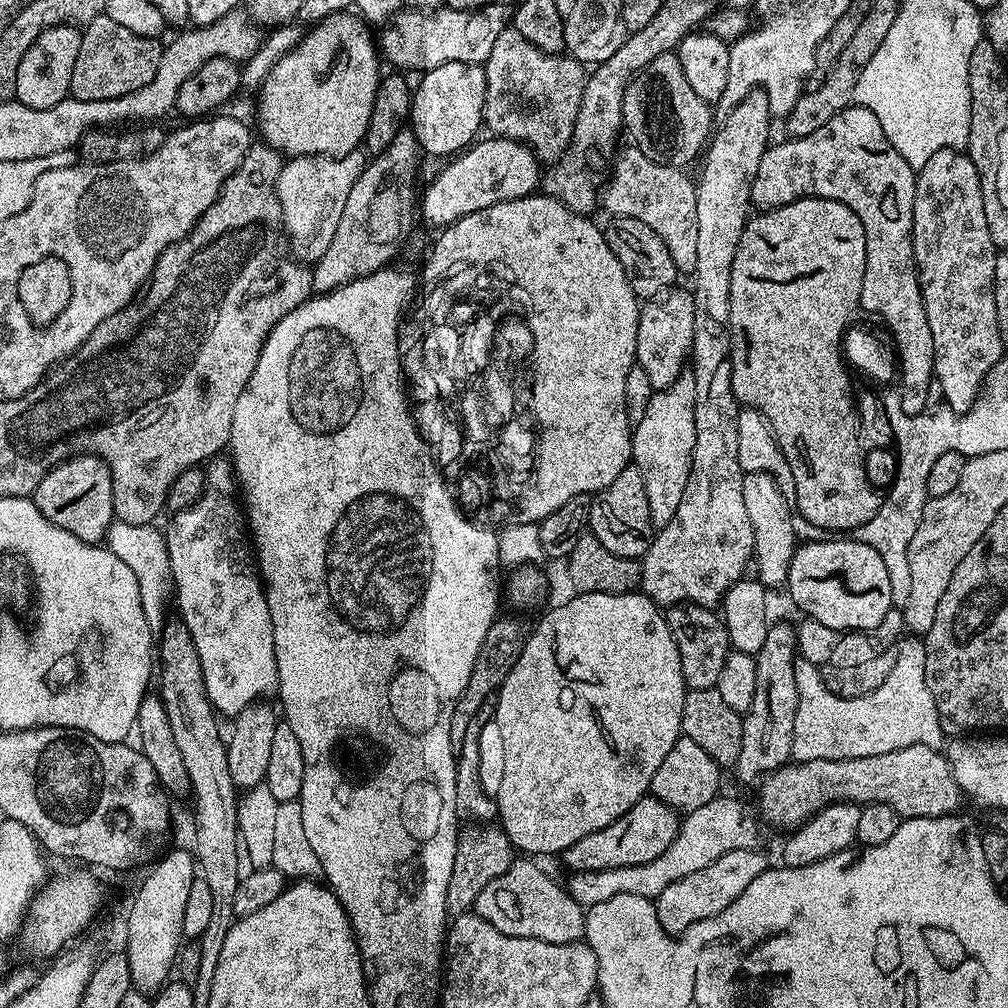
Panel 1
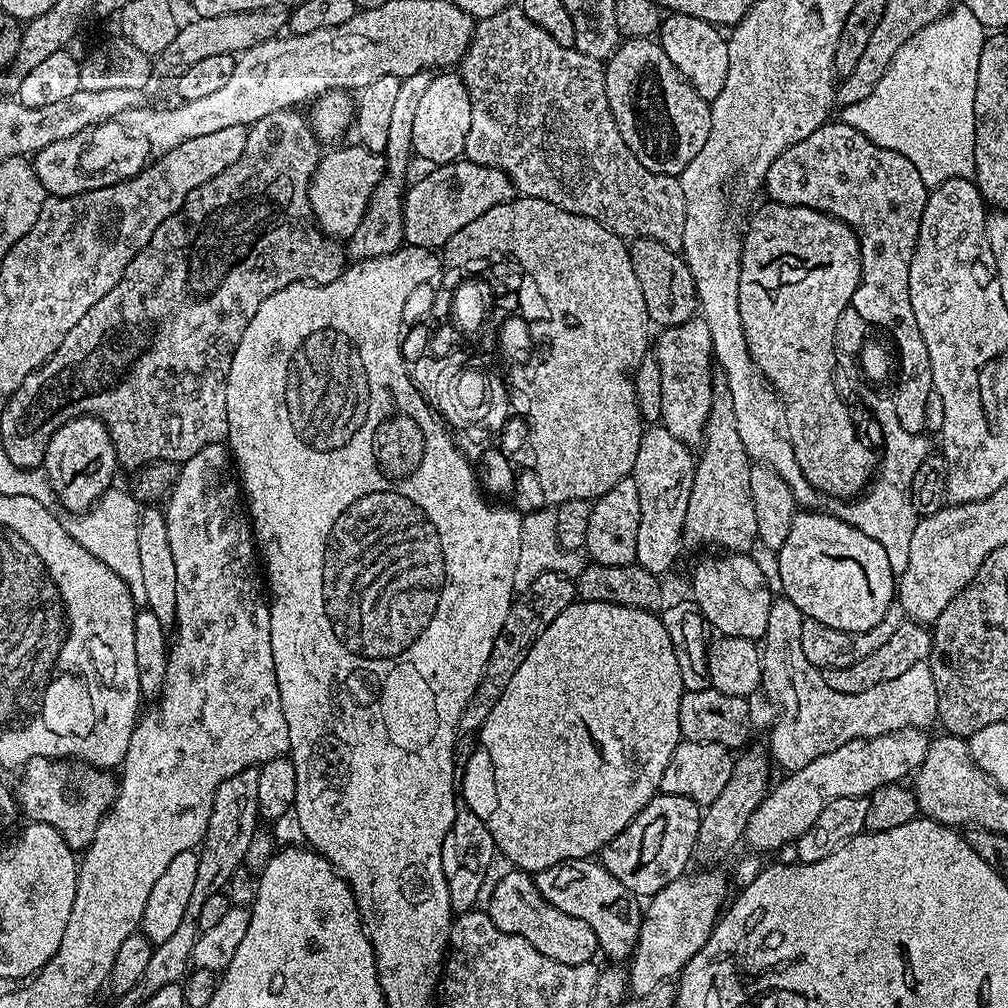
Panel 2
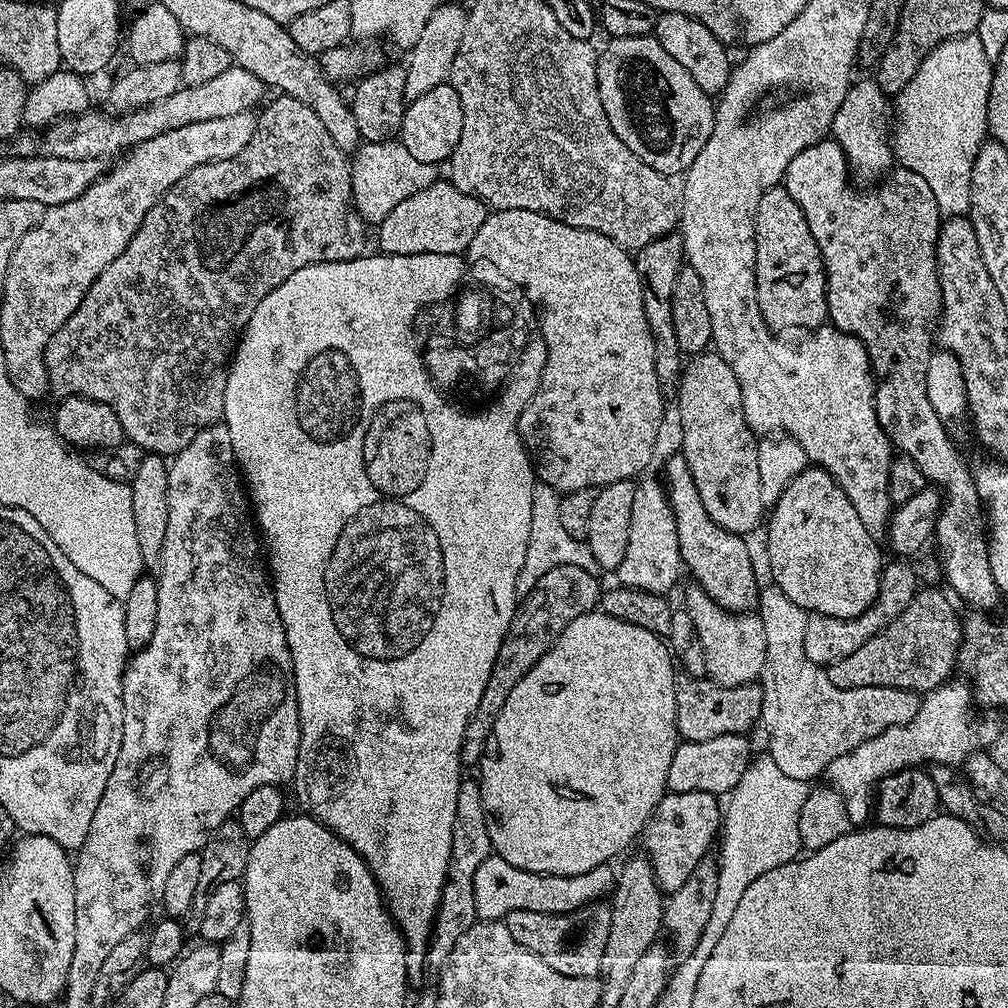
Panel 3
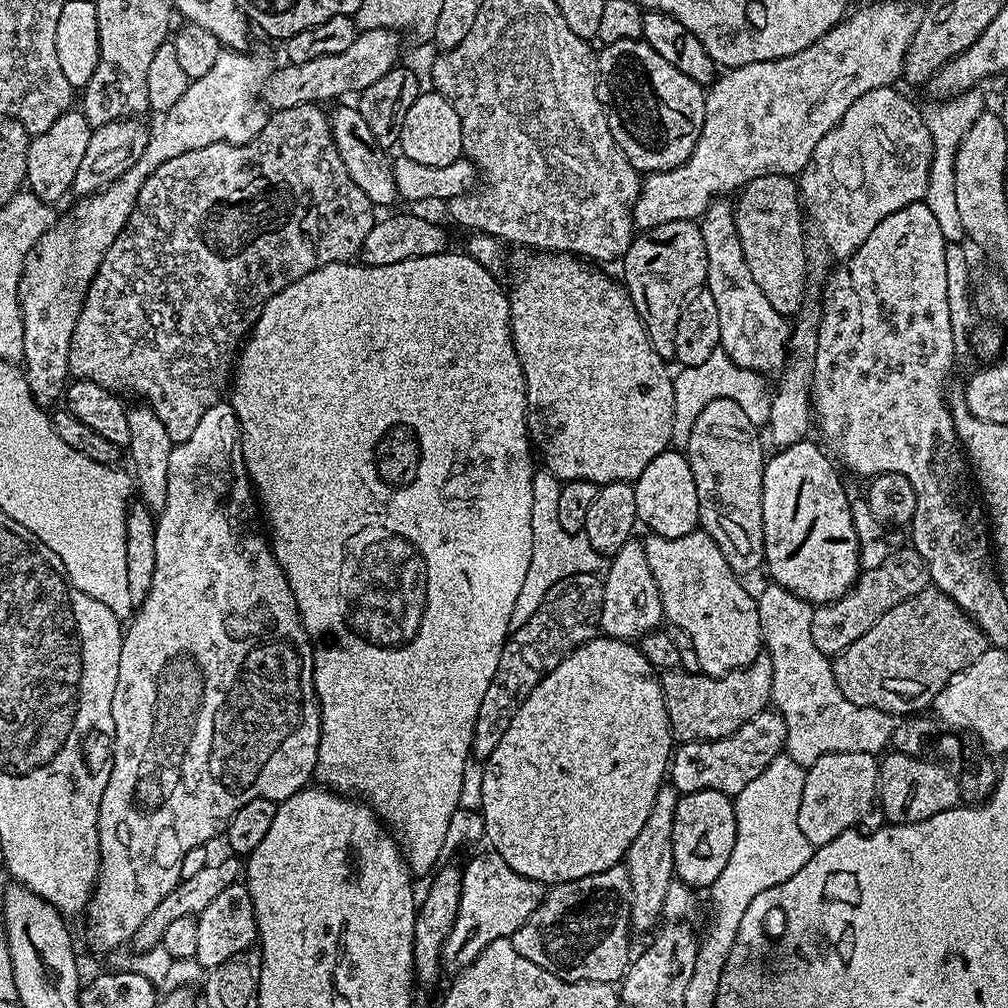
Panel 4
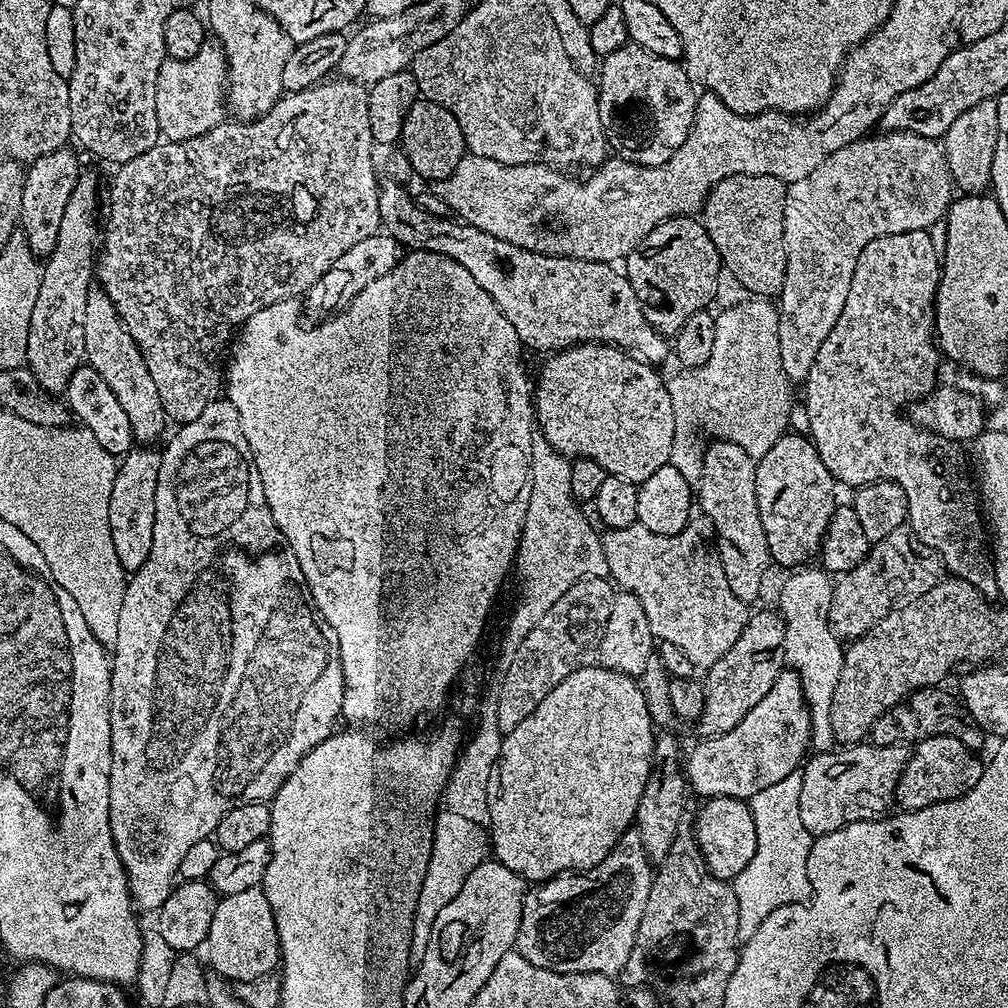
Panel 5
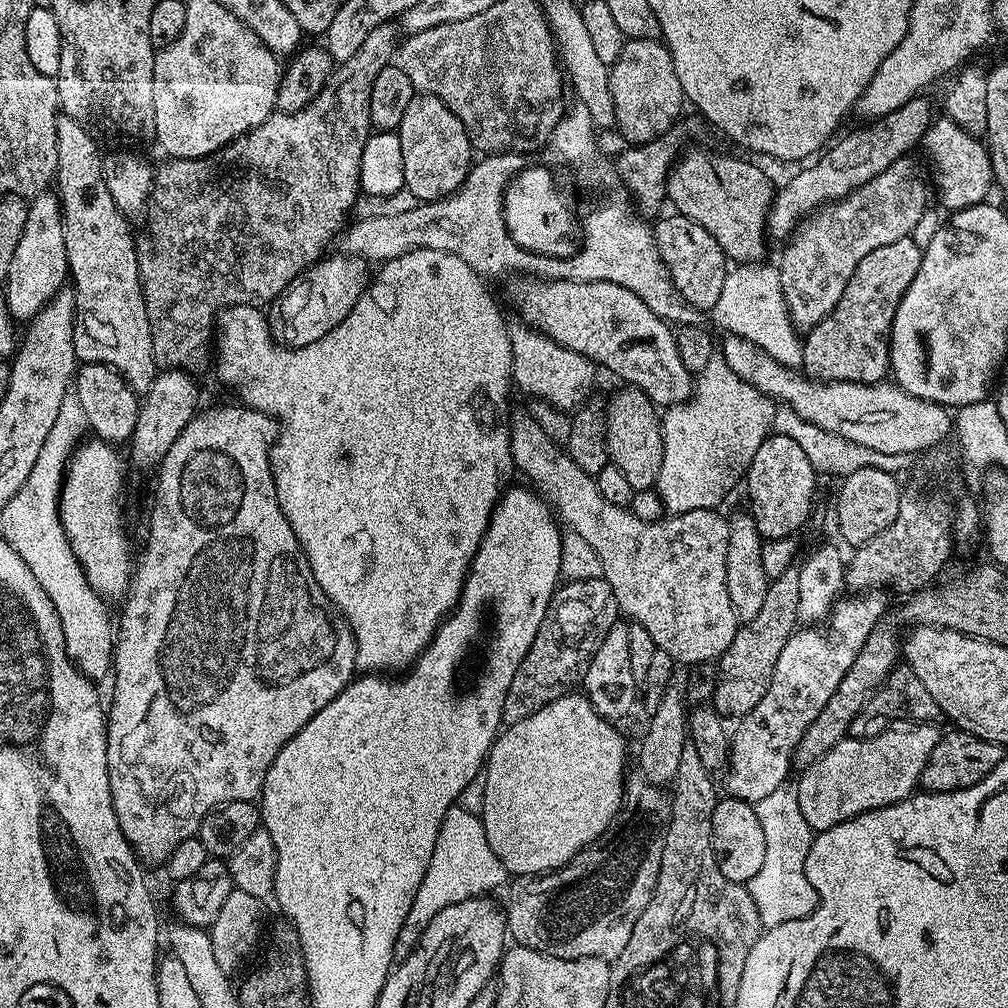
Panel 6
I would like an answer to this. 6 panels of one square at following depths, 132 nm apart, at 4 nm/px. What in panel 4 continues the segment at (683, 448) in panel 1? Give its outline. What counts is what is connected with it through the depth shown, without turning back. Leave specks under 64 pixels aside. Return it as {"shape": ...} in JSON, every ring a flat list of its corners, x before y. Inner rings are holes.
{"shape":[[639,539,628,540,626,546,622,546,622,550,608,560,608,570,603,573,602,579,604,597,599,631,603,635,636,642,661,627,664,620,662,598,658,582,654,582,650,562,646,562,646,550]]}

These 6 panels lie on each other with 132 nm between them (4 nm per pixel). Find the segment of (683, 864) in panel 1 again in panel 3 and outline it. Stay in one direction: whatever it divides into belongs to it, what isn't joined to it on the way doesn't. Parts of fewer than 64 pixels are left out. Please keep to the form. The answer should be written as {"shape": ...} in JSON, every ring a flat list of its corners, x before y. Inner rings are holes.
{"shape":[[945,682,933,692,927,693,920,701,918,714,914,714,910,722,882,730,882,734,854,746,849,752,834,758,834,762,830,762,826,773,827,783,843,796,849,809,864,808,867,804,869,807,870,797,880,781,885,780,890,774,902,771,903,768,929,766,928,764,956,764,958,766,967,760,972,752,991,749,991,744,1000,736,999,722,992,716,983,716,982,713,976,712,974,692,967,683,964,683,965,685,952,683]]}

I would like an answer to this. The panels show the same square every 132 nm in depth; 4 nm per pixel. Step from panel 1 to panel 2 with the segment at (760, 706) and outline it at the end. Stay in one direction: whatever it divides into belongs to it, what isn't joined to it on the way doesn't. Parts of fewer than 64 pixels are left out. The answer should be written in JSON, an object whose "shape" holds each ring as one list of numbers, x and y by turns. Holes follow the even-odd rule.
{"shape":[[751,748,741,751,735,757,730,779,726,781,722,794,718,794,718,798,714,798,714,802,710,802,703,809,694,853,695,859,704,863,701,865,719,865,716,864,719,860,726,859,735,850,736,843,741,843,744,840,744,831,750,822,753,810,761,804,770,791,770,779,768,780,769,753,767,751,759,752,758,749]]}

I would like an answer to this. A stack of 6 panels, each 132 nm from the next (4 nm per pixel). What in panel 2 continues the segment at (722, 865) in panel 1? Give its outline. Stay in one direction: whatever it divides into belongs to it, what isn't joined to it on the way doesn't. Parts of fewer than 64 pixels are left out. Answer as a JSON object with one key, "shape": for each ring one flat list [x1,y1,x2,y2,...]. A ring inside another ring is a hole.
{"shape":[[720,870,700,871,704,872,693,871,670,882,670,886,662,886,662,890,643,905,640,933,627,965,628,991,633,997,649,996,663,984,675,981,690,958,706,946,716,921,725,911,729,899,727,878,716,872]]}

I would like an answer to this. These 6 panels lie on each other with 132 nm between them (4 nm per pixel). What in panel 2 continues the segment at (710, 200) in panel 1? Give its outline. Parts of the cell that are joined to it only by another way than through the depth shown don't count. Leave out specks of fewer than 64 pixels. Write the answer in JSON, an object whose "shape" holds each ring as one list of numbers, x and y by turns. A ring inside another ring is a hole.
{"shape":[[722,374,713,375,710,414,704,423,704,443,698,452,694,486,690,490,690,506,686,506,684,543,690,549,723,550,725,553,747,553,758,540,758,517,754,515,754,502,750,490,752,464,738,435,738,421,734,419,734,398,728,380]]}

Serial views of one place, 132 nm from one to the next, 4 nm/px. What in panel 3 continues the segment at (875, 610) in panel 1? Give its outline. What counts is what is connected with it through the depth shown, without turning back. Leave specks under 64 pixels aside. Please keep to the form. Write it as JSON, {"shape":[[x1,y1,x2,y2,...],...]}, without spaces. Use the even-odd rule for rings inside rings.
{"shape":[[809,466,793,478,790,486,786,486,784,493,778,497,775,504,771,505,770,519,767,521,766,529,769,536,770,566,773,567,774,584,775,587,782,590,782,594,786,594,786,598,790,598,790,602,798,602,798,606,809,614,833,616,834,618,854,618,875,602,880,589,880,573,882,571,880,548,876,545,879,544,877,537,870,535,866,526,862,526,862,518,858,518,858,510,854,510,850,498,846,498,846,494,842,490,842,486,838,486,838,482,825,468]]}

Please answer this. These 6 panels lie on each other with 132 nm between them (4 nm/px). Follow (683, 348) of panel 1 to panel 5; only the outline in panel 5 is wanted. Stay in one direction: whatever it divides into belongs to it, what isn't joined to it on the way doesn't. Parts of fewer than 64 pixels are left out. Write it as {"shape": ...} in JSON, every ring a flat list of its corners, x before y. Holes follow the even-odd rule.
{"shape":[[714,440,704,452,702,474,698,485,698,508,708,517,718,537,722,570,726,570,726,582,734,590,734,598,746,605,759,601,760,589,768,568,772,564,772,555,766,546,766,530,762,530,762,514,758,514,758,494,756,493,756,461,742,446,729,440]]}

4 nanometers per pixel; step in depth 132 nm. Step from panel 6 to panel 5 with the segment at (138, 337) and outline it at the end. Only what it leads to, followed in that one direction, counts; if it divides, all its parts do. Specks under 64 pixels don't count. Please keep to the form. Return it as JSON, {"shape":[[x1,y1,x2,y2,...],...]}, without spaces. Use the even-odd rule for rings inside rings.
{"shape":[[92,286,86,301,86,342,84,354,86,363,102,374,106,386,114,393,114,398,122,405,126,419,130,422,133,441,140,446,152,446,164,432,166,417,162,406,162,394,158,394,158,386,154,386,154,378,150,378,150,370,146,370,146,362,130,334,120,321,118,310,114,310,114,302,105,294,104,289]]}

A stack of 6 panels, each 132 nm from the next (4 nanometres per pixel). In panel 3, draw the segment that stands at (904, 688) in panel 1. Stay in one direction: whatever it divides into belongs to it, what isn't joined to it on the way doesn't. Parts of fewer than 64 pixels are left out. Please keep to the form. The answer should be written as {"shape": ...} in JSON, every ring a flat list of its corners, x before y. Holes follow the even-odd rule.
{"shape":[[775,586,760,589,758,615,762,626,766,626,766,662,762,673,762,714,760,724,768,735,767,755,774,758,782,774,812,782,815,776,823,777,830,762,846,754,862,742,882,734,882,730,910,722,918,714,921,697,910,690,887,688,886,686,862,686,861,688,839,688,830,682,827,671,821,665,810,662,804,649,804,631,809,613,790,602,786,594]]}

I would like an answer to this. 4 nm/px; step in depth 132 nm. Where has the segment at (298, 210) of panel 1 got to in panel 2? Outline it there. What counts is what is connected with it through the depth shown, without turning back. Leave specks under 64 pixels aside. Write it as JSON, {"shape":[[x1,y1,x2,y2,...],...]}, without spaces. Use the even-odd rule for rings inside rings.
{"shape":[[359,146,336,148,321,155,316,172,308,181,308,197,316,216,316,225,326,236,349,238,355,233,384,171,385,157]]}

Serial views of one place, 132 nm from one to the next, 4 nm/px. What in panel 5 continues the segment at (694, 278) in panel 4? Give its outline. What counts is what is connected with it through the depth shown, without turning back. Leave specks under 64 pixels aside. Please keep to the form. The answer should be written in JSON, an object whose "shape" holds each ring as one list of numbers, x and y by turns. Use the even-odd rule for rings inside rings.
{"shape":[[675,216,650,230,642,242,623,261,622,271,627,276,630,286,634,286,634,294,638,294,638,302,642,306,642,314,646,314,646,322,654,326,665,338,675,337,686,326,687,319,695,312,703,312,716,296,720,288,722,265,720,255,710,242,710,234,699,219,692,216]]}

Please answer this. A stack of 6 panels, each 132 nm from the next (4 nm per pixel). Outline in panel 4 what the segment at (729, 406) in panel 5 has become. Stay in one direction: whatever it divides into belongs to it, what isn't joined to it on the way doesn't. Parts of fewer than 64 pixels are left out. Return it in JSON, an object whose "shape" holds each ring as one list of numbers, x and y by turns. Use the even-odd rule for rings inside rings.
{"shape":[[717,350,712,353,702,366,694,366,693,368,681,367,675,373,672,385,674,386,674,426,672,427,672,444,677,449,684,450,688,447,688,439,692,433,696,419,702,410,710,402,715,400,733,400,742,406,742,410,746,410,746,418,750,418,750,422,754,422,758,426,764,426,768,423,768,411,772,406,770,399,770,388,764,385,765,377,761,373,752,370,746,370,742,366,730,359,723,352]]}

